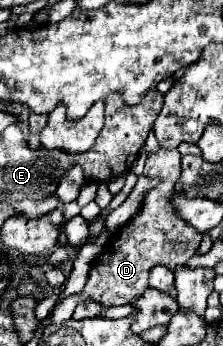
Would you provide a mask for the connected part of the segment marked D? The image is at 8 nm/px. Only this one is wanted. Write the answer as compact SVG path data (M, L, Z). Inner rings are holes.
M158 150L156 154L150 154L144 166L144 174L150 178L160 178L160 184L146 196L142 208L136 212L136 216L124 224L114 236L112 242L108 244L108 250L102 252L90 274L84 290L76 296L70 296L62 300L52 312L50 320L52 322L66 322L72 318L72 312L78 302L84 300L94 300L102 306L124 306L124 304L134 304L144 290L148 288L148 272L154 266L166 266L174 270L178 264L186 264L196 250L200 248L202 242L202 232L184 222L172 204L168 202L168 194L172 192L172 186L176 178L180 178L180 152L178 150Z

